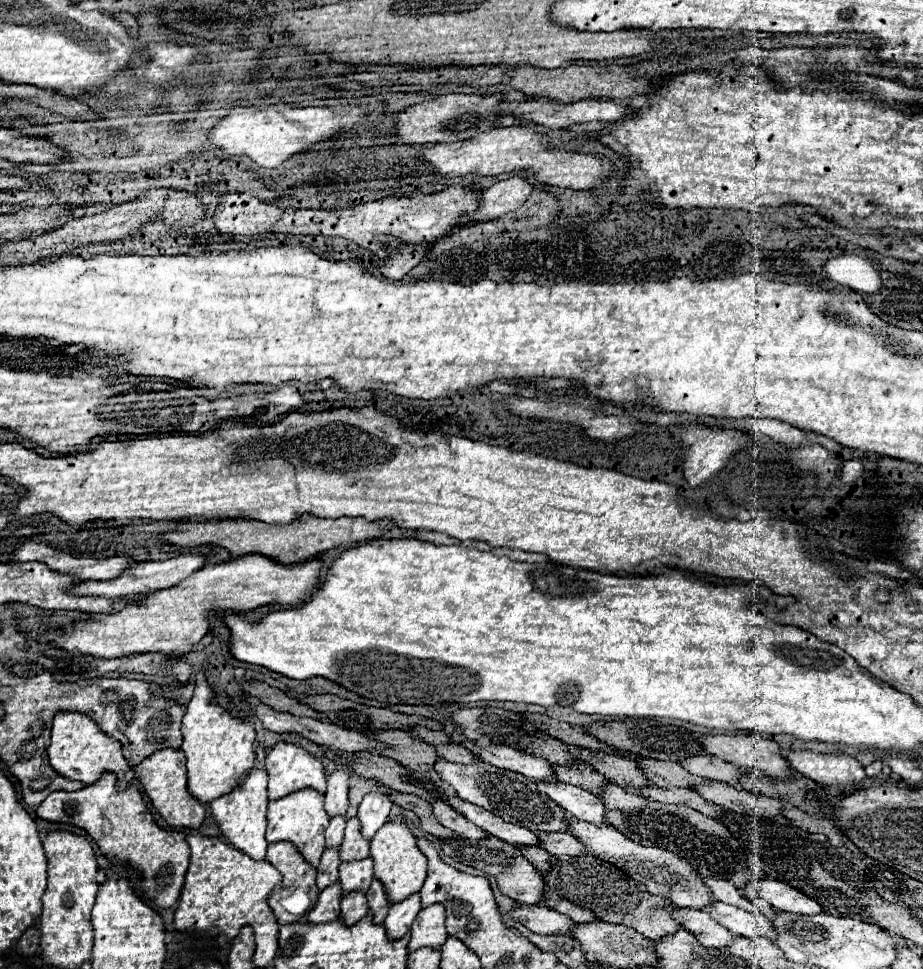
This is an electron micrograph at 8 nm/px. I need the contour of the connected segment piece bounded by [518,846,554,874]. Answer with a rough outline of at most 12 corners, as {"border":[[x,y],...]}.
{"border":[[518,846],[522,856],[540,872],[552,854],[540,846]]}

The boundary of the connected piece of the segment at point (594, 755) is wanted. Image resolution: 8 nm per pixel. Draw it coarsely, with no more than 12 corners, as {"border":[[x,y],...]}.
{"border":[[568,746],[606,780],[640,794],[648,782],[632,758]]}

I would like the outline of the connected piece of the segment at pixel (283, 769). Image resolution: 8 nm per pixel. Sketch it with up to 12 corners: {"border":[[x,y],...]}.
{"border":[[296,744],[266,754],[268,800],[326,792],[322,762]]}

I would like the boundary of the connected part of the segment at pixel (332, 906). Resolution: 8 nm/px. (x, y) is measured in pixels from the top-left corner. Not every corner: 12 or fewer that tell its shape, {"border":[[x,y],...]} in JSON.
{"border":[[340,884],[320,892],[316,906],[306,914],[312,924],[340,916]]}

